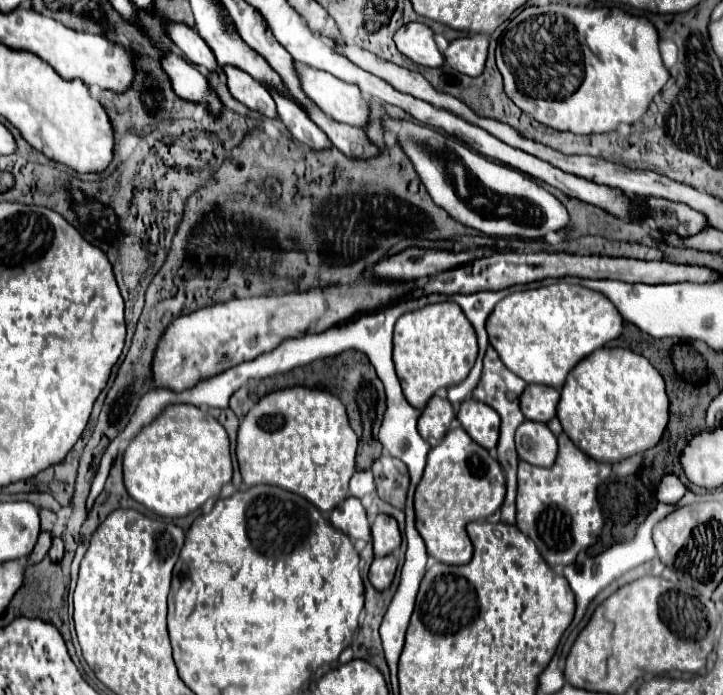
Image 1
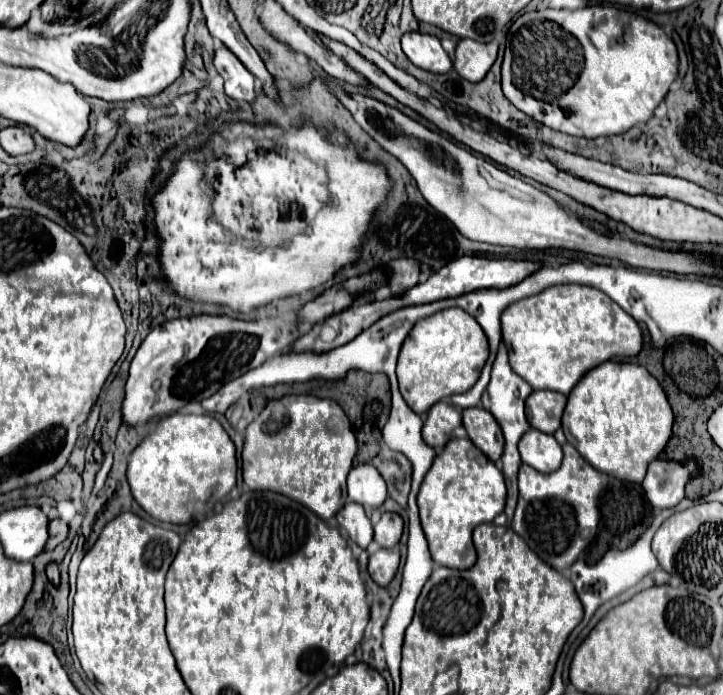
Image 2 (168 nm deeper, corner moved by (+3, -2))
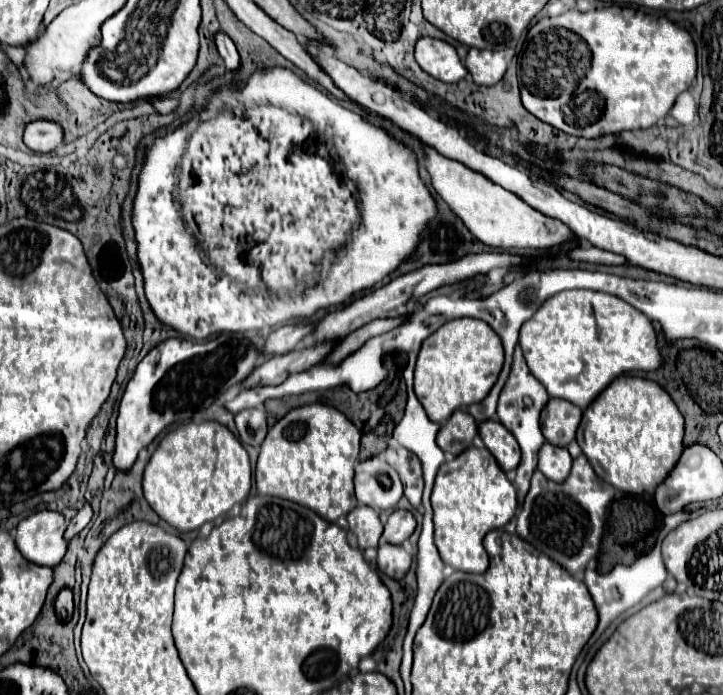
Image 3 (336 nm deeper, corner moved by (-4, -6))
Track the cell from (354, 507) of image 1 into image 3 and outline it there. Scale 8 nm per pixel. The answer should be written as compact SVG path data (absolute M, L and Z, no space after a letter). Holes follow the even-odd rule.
M358 505L348 513L348 525L350 531L358 539L358 547L378 547L378 539L382 535L382 523L378 519L378 513L370 507Z

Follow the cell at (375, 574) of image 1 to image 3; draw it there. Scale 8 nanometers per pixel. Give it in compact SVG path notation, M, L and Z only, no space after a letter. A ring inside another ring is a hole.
M380 543L378 547L378 569L386 573L392 579L402 579L408 569L410 569L412 557L402 545L390 545L390 543Z

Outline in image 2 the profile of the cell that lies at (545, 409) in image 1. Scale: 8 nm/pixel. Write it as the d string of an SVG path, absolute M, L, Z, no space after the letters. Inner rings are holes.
M533 391L527 397L527 419L533 429L553 435L561 427L567 397L555 391Z

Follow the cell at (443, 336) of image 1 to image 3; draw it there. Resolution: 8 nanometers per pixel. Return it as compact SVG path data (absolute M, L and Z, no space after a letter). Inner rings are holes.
M472 317L448 321L422 343L414 369L414 393L430 421L440 423L458 407L468 407L482 401L496 383L502 363L502 341L494 335L490 325Z

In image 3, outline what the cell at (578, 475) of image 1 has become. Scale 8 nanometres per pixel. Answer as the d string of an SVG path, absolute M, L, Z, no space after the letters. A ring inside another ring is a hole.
M584 455L574 459L566 481L556 483L534 471L532 485L518 515L518 535L562 565L568 573L584 571L586 563L598 553L606 513L614 500L616 489L594 473Z

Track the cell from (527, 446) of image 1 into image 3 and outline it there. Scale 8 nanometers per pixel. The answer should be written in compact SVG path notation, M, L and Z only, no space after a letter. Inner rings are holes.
M548 441L538 451L538 469L550 479L550 481L564 481L570 473L572 457L566 447L550 445Z

